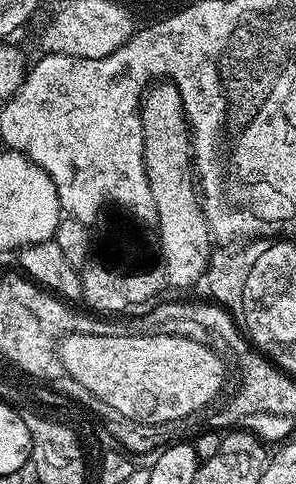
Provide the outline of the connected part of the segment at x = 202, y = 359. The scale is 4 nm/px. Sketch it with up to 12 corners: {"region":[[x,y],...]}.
{"region":[[174,335],[61,340],[64,374],[123,417],[166,423],[227,382]]}

